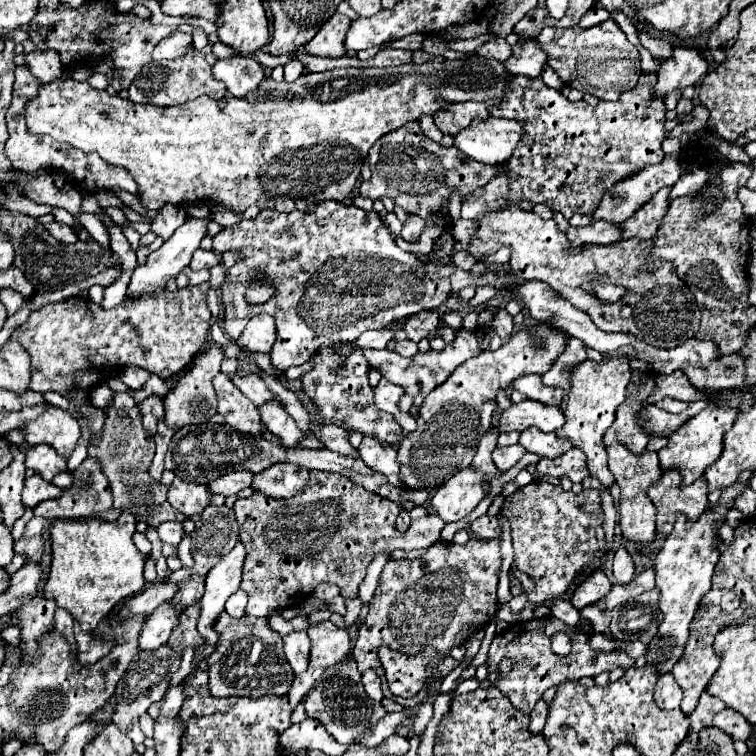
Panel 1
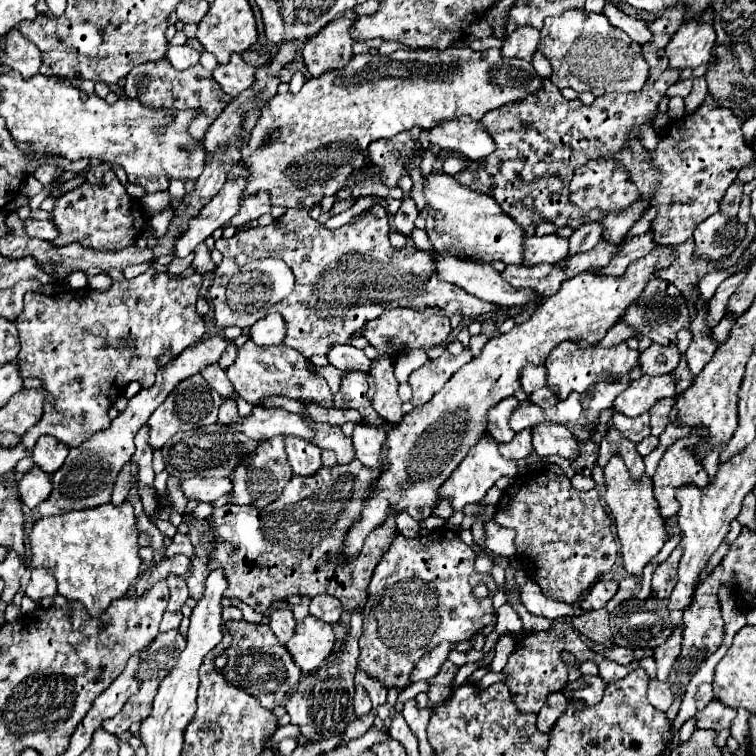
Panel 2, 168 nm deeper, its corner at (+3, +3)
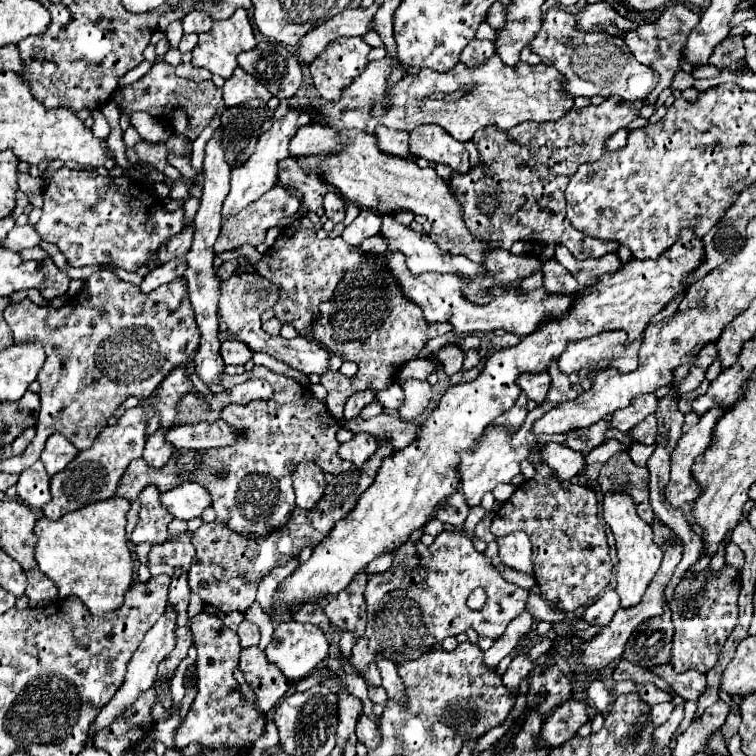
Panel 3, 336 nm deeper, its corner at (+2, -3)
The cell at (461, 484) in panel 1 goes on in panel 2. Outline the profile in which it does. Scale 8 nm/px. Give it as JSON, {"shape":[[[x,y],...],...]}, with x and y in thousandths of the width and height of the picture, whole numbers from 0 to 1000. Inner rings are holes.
{"shape":[[[638,577],[632,587],[627,587],[619,598],[619,603],[608,611],[608,616],[595,627],[595,632],[582,643],[582,656],[585,659],[598,659],[598,672],[611,675],[616,667],[627,667],[643,656],[643,651],[656,640],[659,632],[664,630],[685,630],[685,611],[683,608],[669,608],[659,598],[659,585],[651,577]]]}

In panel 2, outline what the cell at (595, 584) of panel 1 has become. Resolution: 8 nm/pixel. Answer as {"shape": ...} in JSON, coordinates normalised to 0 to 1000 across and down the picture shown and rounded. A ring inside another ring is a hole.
{"shape":[[[794,767],[778,780],[775,791],[767,796],[767,804],[770,807],[794,807],[812,791],[815,783],[817,783],[817,770]]]}

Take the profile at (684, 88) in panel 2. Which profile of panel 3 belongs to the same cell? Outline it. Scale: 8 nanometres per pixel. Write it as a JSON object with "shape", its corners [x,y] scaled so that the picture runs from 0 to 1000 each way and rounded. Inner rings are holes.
{"shape":[[[896,95],[896,98],[893,98],[893,103],[890,103],[888,116],[890,116],[890,119],[896,119],[896,122],[903,122],[903,119],[909,119],[911,114],[917,114],[917,108],[919,108],[919,103],[917,103],[914,98]]]}

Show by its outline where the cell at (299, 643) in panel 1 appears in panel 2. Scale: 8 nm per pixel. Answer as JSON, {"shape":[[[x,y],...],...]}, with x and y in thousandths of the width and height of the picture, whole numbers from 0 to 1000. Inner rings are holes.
{"shape":[[[370,804],[370,807],[362,807],[354,817],[357,817],[357,825],[354,825],[357,833],[365,839],[370,852],[376,852],[389,839],[392,820],[389,820],[386,810],[381,804]]]}

